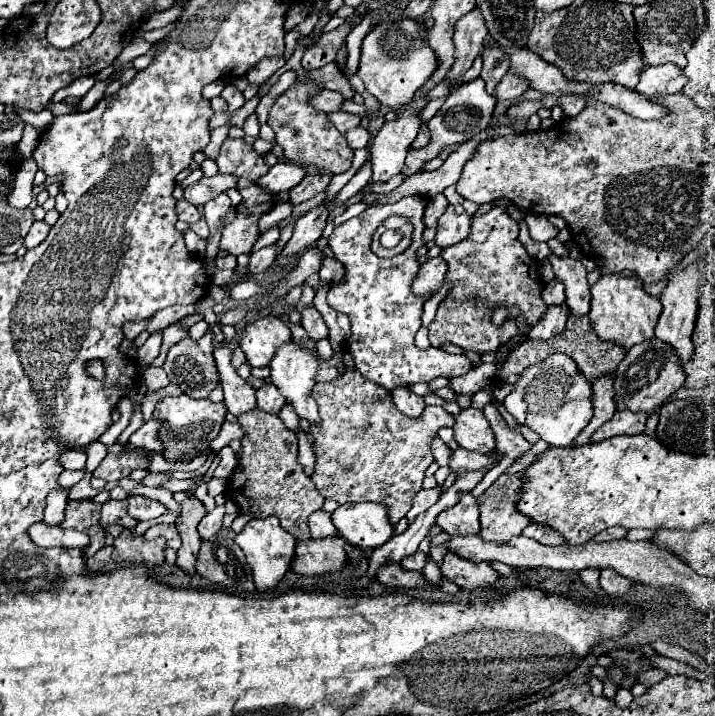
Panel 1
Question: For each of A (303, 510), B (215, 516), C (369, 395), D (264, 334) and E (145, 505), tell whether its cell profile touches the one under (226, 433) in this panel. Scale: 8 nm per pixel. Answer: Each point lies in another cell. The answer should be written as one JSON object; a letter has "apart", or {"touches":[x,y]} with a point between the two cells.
{"A":{"touches":[241,428]},"B":"apart","C":"apart","D":"apart","E":"apart"}

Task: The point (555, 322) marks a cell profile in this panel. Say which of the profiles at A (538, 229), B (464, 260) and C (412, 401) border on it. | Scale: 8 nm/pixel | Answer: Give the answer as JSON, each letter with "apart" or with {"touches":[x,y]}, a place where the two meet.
{"A":"apart","B":{"touches":[541,318]},"C":"apart"}

